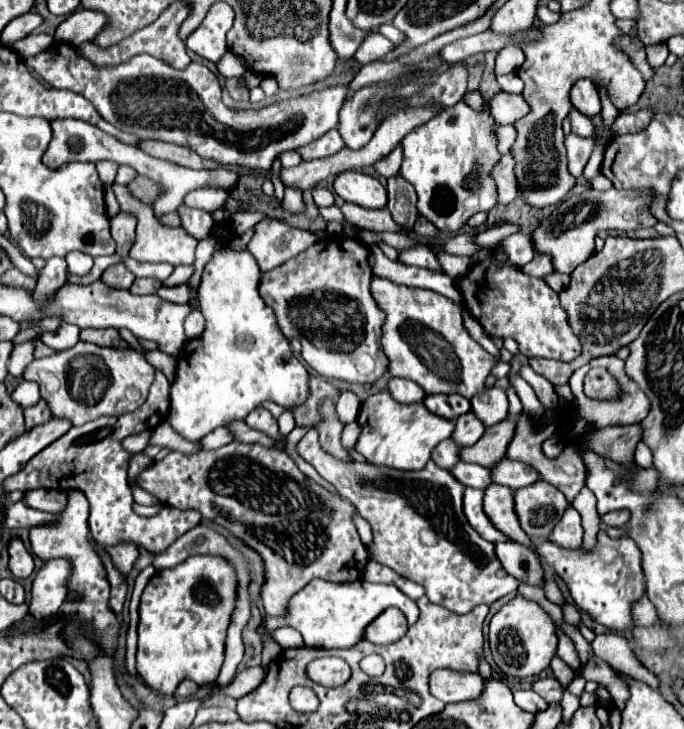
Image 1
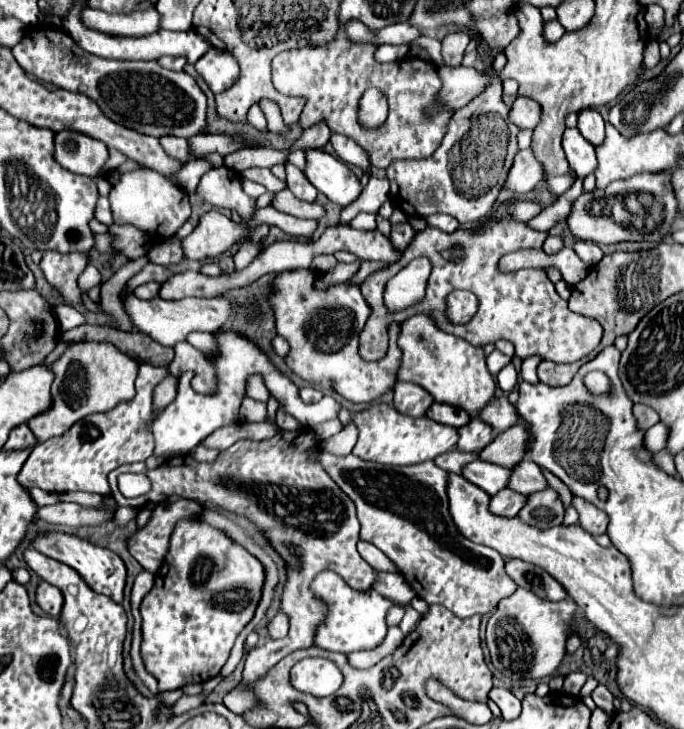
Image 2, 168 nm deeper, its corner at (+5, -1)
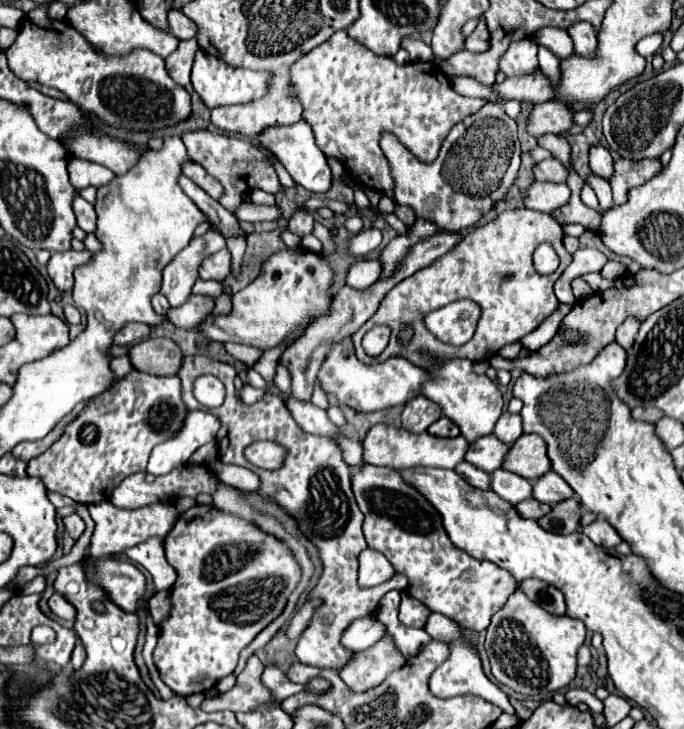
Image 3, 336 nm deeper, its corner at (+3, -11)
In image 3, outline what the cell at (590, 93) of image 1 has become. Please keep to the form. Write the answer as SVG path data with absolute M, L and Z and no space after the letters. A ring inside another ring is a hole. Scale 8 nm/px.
M592 146L590 148L590 168L596 176L610 180L610 176L614 174L612 162L614 160L612 160L612 156L606 148L602 148L602 146Z

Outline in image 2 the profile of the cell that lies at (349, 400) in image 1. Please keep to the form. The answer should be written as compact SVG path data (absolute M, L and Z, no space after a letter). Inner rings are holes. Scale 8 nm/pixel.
M218 330L216 334L216 342L218 342L218 352L212 358L212 364L216 368L216 382L218 388L214 394L200 394L192 388L190 380L194 378L192 372L184 372L180 376L180 384L178 384L178 396L174 400L174 404L170 404L152 424L152 434L156 440L156 448L154 454L164 458L172 452L190 452L192 448L196 448L206 436L210 436L216 428L222 426L230 426L230 424L238 424L238 410L242 400L246 398L246 382L250 376L260 374L264 378L264 384L268 388L268 392L278 400L278 404L284 408L284 412L288 412L290 416L294 416L296 420L302 422L302 426L306 428L314 428L322 422L328 420L336 420L342 404L338 404L331 396L325 396L325 408L322 404L316 406L308 406L302 402L300 398L300 388L282 374L280 368L274 366L274 362L260 350L260 346L256 342L252 342L248 336L234 332L234 330Z

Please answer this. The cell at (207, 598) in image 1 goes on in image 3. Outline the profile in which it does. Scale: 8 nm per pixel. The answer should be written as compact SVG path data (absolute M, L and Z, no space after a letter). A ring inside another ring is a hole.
M196 504L182 512L164 540L166 560L176 570L178 580L172 586L170 618L162 624L158 646L154 650L156 666L162 680L180 696L206 692L224 676L234 672L240 652L272 622L276 620L288 596L300 582L300 564L294 560L292 550L276 536L262 532L256 524L238 518L230 512L218 510L214 504Z

